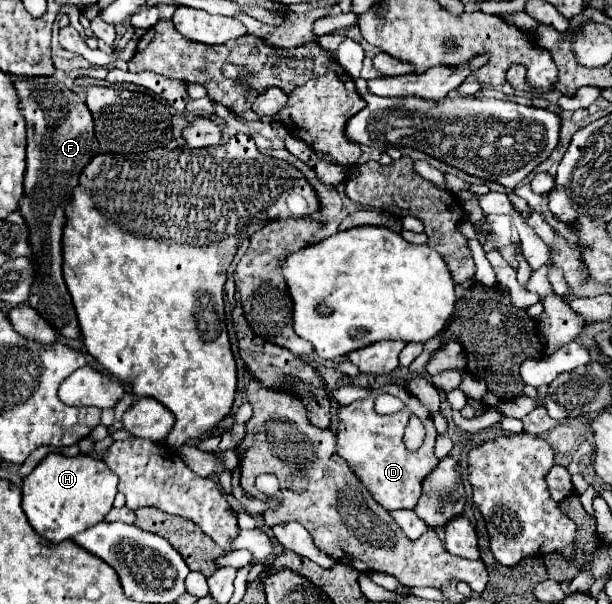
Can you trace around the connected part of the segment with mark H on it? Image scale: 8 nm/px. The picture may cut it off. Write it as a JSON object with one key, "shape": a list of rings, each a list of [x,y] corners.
{"shape":[[[48,454],[26,478],[22,484],[22,508],[28,516],[28,522],[32,524],[32,528],[44,536],[46,540],[58,544],[62,540],[70,540],[72,536],[76,536],[78,532],[98,524],[104,520],[104,516],[110,512],[114,496],[116,496],[116,484],[118,484],[118,476],[102,462],[96,460],[92,456],[86,454],[78,454],[78,456],[64,456],[64,454]]]}

